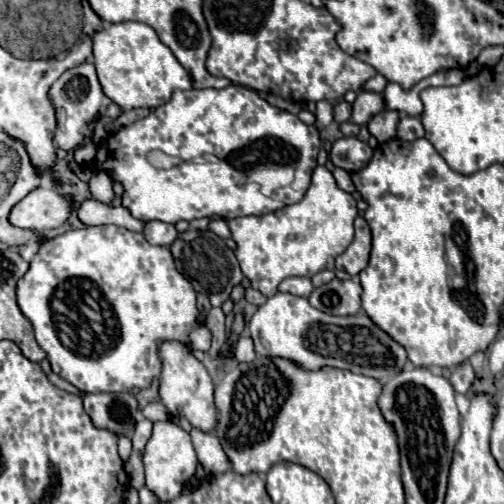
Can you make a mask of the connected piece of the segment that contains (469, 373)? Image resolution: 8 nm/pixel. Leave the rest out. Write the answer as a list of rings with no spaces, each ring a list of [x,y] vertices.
[[[464,361],[454,367],[454,371],[450,375],[450,383],[454,385],[454,389],[458,393],[468,393],[472,387],[472,381],[474,381],[474,369],[472,369],[470,361]]]

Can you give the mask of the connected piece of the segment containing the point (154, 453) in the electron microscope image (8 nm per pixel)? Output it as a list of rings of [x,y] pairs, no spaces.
[[[158,421],[154,423],[154,433],[152,439],[146,445],[144,451],[144,467],[146,467],[146,487],[150,491],[154,491],[162,501],[174,501],[176,497],[182,495],[182,489],[186,485],[186,481],[194,475],[198,465],[190,435],[180,429],[176,423],[172,421]]]

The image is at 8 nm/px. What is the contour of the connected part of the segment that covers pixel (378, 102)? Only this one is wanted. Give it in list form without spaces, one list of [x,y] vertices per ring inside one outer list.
[[[360,91],[356,101],[354,101],[354,109],[352,109],[352,123],[356,125],[364,125],[368,123],[376,113],[384,111],[384,97],[382,93],[374,93],[374,91]]]

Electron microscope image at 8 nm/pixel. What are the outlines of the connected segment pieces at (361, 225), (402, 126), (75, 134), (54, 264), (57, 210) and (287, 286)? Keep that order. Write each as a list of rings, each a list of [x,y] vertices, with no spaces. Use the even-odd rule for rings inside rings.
[[[362,215],[354,221],[354,241],[348,245],[348,249],[336,257],[336,269],[342,269],[350,273],[352,277],[358,275],[366,265],[370,257],[370,227]]]
[[[404,115],[398,123],[398,139],[404,141],[414,141],[424,137],[424,127],[420,117],[412,117],[412,115]]]
[[[80,63],[68,71],[64,71],[58,81],[50,87],[48,91],[48,99],[54,107],[54,113],[56,113],[56,133],[54,133],[54,141],[58,147],[70,151],[70,149],[76,149],[78,145],[82,145],[84,137],[90,135],[90,123],[102,115],[106,111],[106,107],[112,103],[100,83],[98,83],[98,77],[96,77],[96,71],[94,71],[94,65],[92,63]]]
[[[98,225],[98,227],[84,227],[84,229],[74,229],[74,231],[66,231],[62,235],[56,235],[52,239],[46,239],[40,243],[38,253],[34,255],[34,259],[30,261],[30,269],[26,271],[24,277],[20,277],[18,287],[16,287],[16,299],[18,299],[18,307],[24,313],[24,317],[32,323],[34,333],[36,333],[36,341],[38,345],[46,351],[48,361],[52,365],[52,371],[56,375],[60,375],[62,379],[70,381],[74,387],[78,387],[82,393],[96,393],[96,391],[132,391],[132,389],[146,389],[150,387],[150,383],[160,375],[162,371],[162,359],[158,355],[158,349],[162,343],[166,341],[180,341],[180,343],[188,343],[188,335],[190,331],[198,325],[200,319],[200,311],[196,307],[196,291],[192,287],[192,283],[188,283],[188,279],[184,279],[184,275],[180,275],[176,271],[172,253],[168,247],[158,247],[158,245],[150,245],[142,233],[134,233],[116,225]]]
[[[38,187],[12,209],[10,223],[34,231],[56,229],[70,217],[72,203],[70,195],[60,195],[54,187]]]
[[[288,277],[280,283],[278,287],[280,291],[292,293],[292,295],[300,295],[300,297],[308,297],[314,291],[314,285],[308,277]]]

